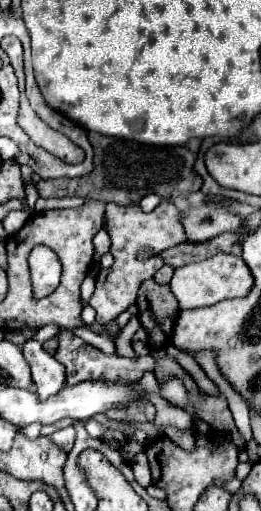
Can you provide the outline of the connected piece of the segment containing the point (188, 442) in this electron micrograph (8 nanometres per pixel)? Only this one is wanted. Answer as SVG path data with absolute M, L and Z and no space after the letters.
M162 429L162 431L164 431L166 437L170 437L176 445L180 445L186 451L192 451L196 447L192 431L176 431L176 429Z

